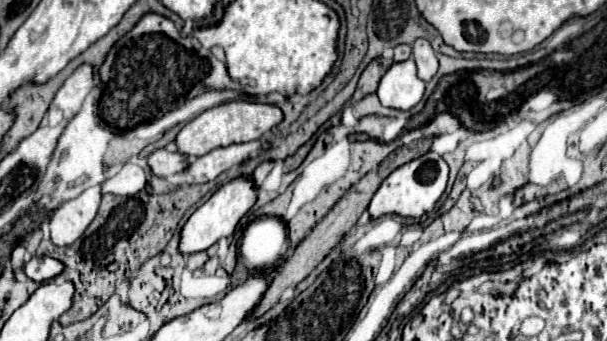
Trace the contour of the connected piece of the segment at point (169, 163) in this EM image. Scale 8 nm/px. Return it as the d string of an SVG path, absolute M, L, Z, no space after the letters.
M157 149L155 153L149 155L149 167L157 177L169 177L173 173L185 171L189 165L187 155L179 151L167 151L167 149Z

